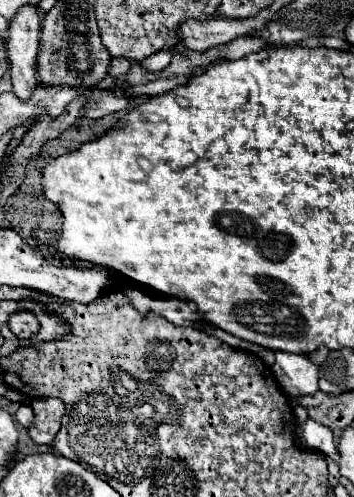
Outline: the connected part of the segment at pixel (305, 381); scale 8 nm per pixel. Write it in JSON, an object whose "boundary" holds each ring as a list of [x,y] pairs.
{"boundary":[[[275,352],[273,374],[291,396],[307,396],[319,390],[319,368],[303,354]]]}

